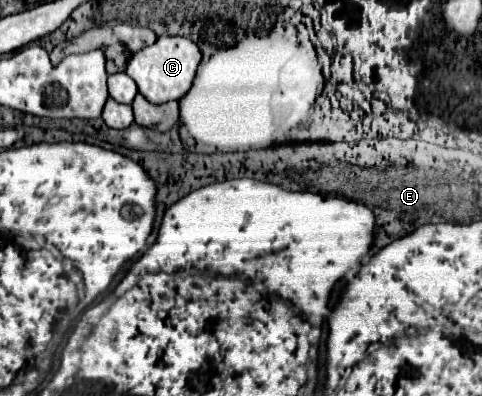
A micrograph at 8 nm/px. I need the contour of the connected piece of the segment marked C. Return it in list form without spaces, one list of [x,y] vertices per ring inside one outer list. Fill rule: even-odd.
[[[160,36],[154,44],[142,48],[130,58],[126,74],[134,78],[140,94],[144,94],[146,100],[154,104],[162,104],[168,100],[180,100],[190,90],[200,60],[202,60],[202,52],[198,44],[194,44],[190,38]]]

